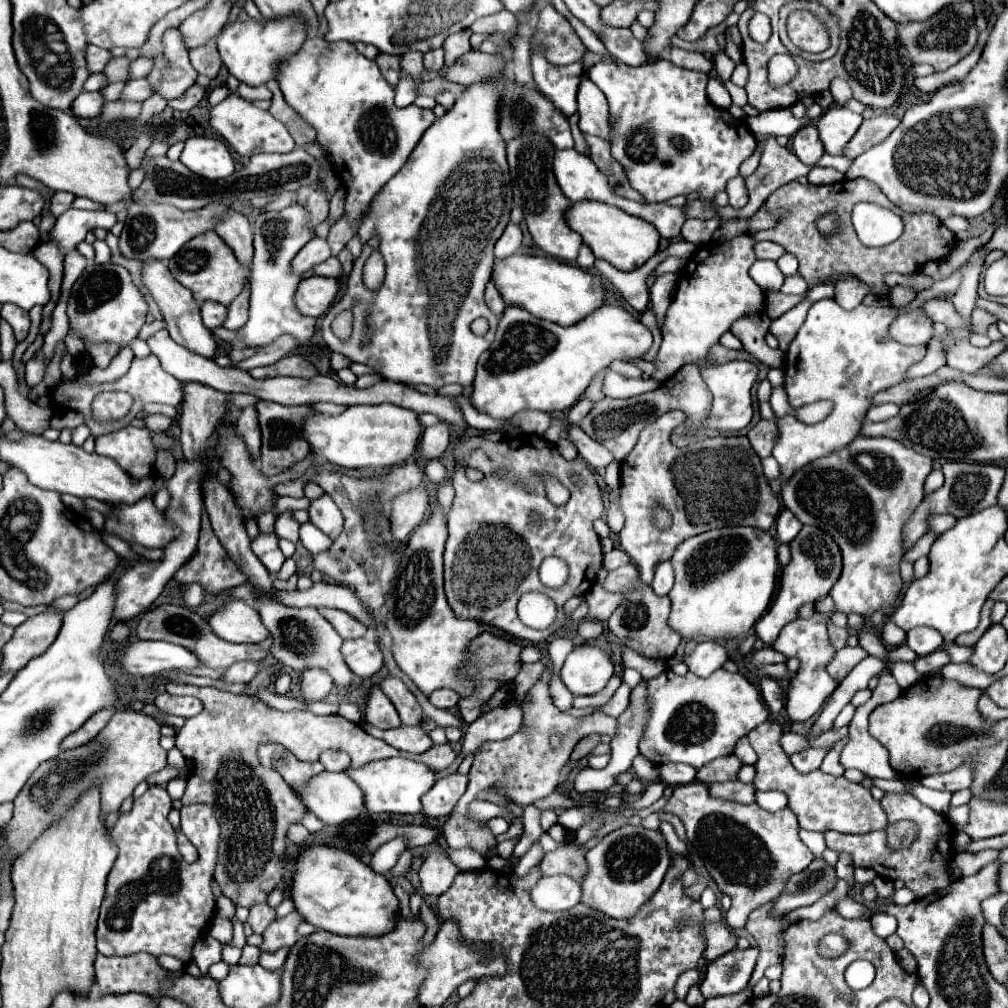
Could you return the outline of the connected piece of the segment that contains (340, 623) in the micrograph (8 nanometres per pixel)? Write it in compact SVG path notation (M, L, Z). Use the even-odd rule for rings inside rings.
M320 609L320 613L326 619L330 619L330 623L336 627L336 631L342 639L358 639L358 637L364 637L364 633L366 633L366 627L362 627L362 623L358 623L358 619L354 619L346 611Z

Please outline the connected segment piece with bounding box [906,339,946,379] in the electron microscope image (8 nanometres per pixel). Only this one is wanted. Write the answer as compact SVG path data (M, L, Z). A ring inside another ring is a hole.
M932 339L928 343L928 353L926 357L916 363L914 367L908 369L908 377L906 379L914 379L914 377L924 377L924 375L930 375L934 371L938 371L940 367L946 365L946 357L942 355L942 341L940 339Z

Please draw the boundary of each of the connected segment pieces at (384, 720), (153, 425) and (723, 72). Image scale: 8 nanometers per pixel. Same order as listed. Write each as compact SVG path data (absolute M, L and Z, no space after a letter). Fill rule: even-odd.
M372 685L368 691L364 717L380 729L400 727L400 717L398 717L396 707L390 703L390 699L386 699L386 695L380 691L378 685Z
M148 415L148 417L144 417L144 427L148 431L152 431L152 433L168 431L170 423L172 423L172 419L166 417L166 415Z
M716 53L714 55L714 69L716 69L716 75L722 79L722 81L728 81L732 71L734 71L734 61L726 55L726 53Z

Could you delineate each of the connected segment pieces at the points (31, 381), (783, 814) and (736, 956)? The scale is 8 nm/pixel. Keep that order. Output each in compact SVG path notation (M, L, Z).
M40 349L40 351L36 351L36 357L30 359L28 365L26 365L26 383L30 387L36 387L42 381L44 371L46 371L46 367L44 367L44 355L42 355L42 349Z
M692 781L688 785L674 787L672 797L659 812L654 812L642 820L647 829L658 829L661 813L678 815L686 827L688 841L696 847L702 857L710 877L716 881L722 893L732 897L732 907L726 913L726 923L732 929L742 929L746 917L760 905L776 899L790 875L804 871L814 855L798 837L798 819L784 807L776 813L762 809L756 803L734 803L724 799L714 799L708 795L704 783Z
M750 947L744 951L732 949L720 959L712 961L700 985L704 999L718 997L718 995L732 995L746 989L756 959L758 959L758 947Z

